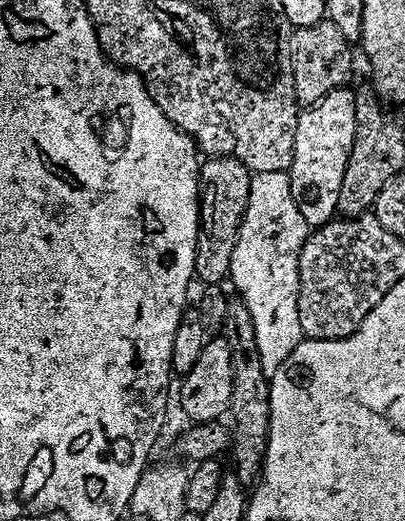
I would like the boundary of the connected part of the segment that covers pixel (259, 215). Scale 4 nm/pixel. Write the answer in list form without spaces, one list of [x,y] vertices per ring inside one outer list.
[[[289,171],[256,172],[250,177],[248,206],[240,226],[236,250],[232,250],[232,266],[229,279],[248,308],[254,328],[302,328],[300,320],[290,320],[290,258],[300,258],[300,250],[308,235],[304,214],[296,210],[296,198],[292,198]]]

